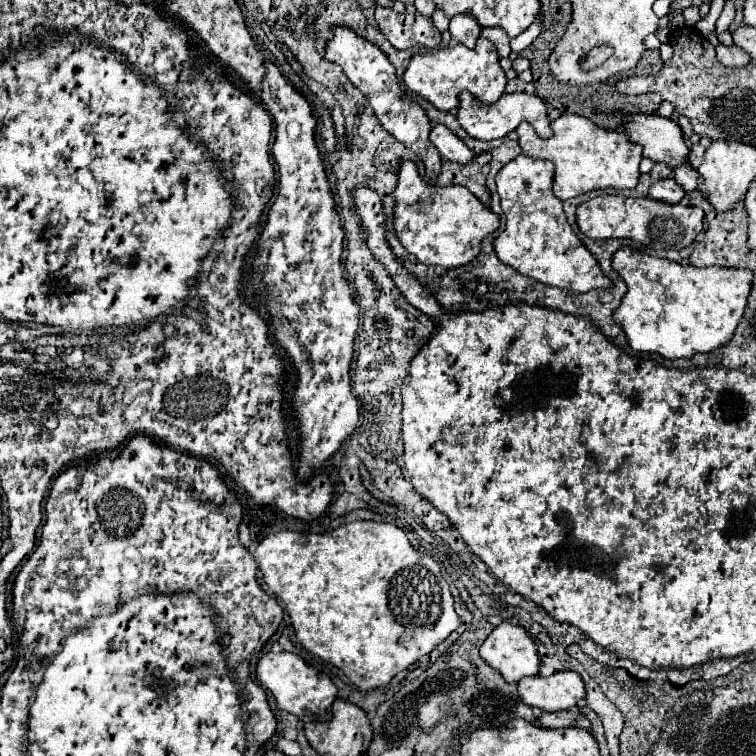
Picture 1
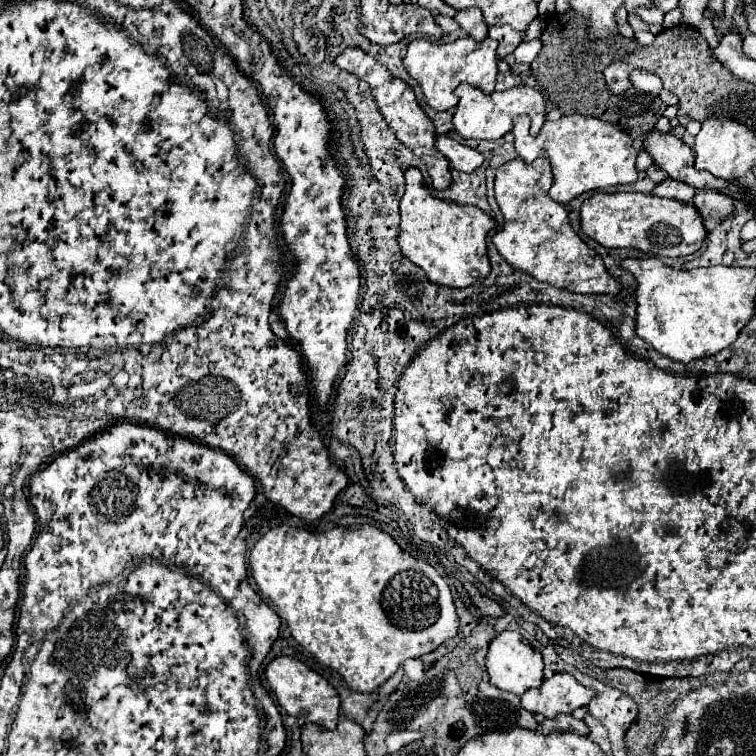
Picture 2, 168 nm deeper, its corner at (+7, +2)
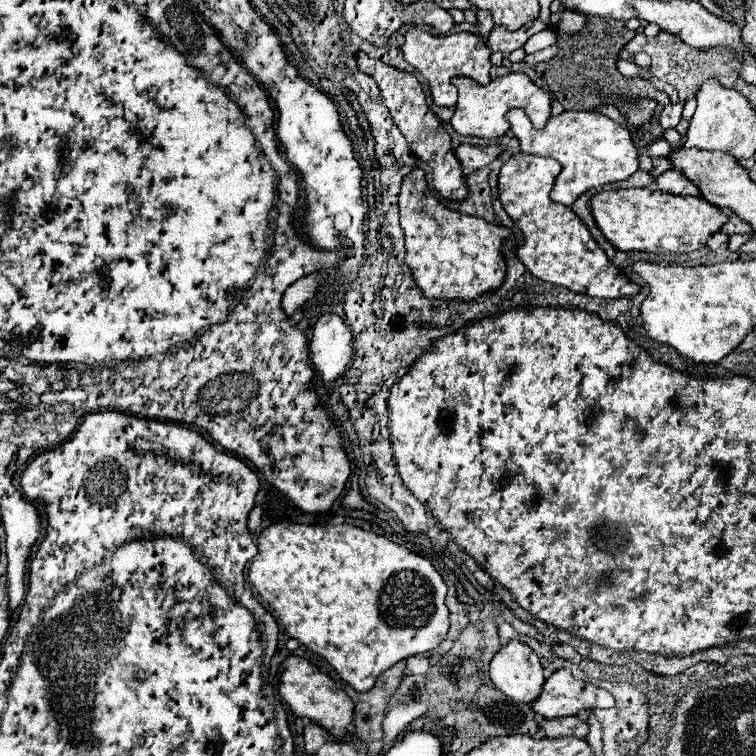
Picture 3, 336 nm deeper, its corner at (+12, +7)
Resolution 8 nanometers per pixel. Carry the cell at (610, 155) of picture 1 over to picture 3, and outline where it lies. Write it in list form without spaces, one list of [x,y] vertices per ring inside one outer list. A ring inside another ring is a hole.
[[[520,108],[508,110],[506,120],[510,122],[510,128],[520,142],[520,152],[546,154],[562,164],[562,172],[558,174],[550,192],[550,198],[558,204],[570,206],[582,192],[610,182],[626,180],[638,170],[638,150],[630,132],[600,112],[568,110],[552,116],[542,130],[536,130],[526,112]]]

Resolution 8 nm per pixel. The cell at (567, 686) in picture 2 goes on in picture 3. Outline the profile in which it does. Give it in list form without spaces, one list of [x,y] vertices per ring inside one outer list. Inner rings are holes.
[[[562,668],[556,670],[542,686],[542,696],[536,698],[530,706],[534,712],[542,714],[544,718],[562,718],[570,714],[578,714],[580,710],[594,710],[594,708],[612,708],[614,698],[610,692],[576,680],[570,670]]]

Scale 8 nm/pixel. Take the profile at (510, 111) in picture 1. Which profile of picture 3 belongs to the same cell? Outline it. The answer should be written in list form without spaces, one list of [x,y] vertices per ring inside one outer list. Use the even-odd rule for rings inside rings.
[[[508,74],[502,78],[492,80],[486,86],[476,84],[472,78],[456,76],[452,78],[452,84],[458,88],[458,104],[452,116],[452,126],[462,136],[480,136],[480,138],[500,138],[508,130],[508,122],[504,120],[504,114],[510,108],[524,108],[528,118],[532,120],[534,128],[544,128],[546,120],[550,118],[550,96],[530,82],[526,74]]]

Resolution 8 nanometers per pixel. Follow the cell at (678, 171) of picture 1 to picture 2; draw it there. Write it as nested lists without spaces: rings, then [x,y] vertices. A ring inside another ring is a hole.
[[[697,189],[695,207],[703,217],[711,217],[715,221],[725,221],[735,215],[735,201],[727,195],[721,195],[717,191],[703,191]]]

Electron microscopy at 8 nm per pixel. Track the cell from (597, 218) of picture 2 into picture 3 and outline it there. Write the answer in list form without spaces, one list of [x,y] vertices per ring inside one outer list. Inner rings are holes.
[[[668,170],[656,178],[656,188],[622,188],[602,190],[592,196],[590,210],[596,226],[616,250],[642,250],[654,254],[684,254],[706,246],[706,240],[720,230],[726,214],[698,196],[700,190],[678,170]],[[662,190],[662,192],[660,192]],[[670,192],[670,194],[664,194]],[[678,194],[678,196],[674,196]]]

